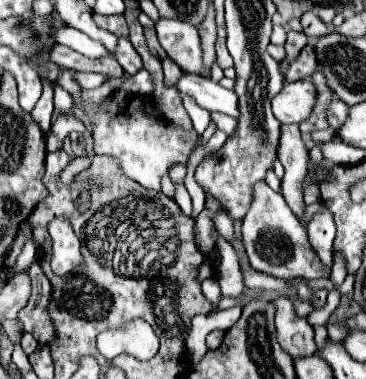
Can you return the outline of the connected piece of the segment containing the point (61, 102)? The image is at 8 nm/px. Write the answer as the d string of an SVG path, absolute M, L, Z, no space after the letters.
M52 83L52 85L54 85L54 93L56 93L56 99L54 99L56 115L68 115L68 113L72 113L74 103L72 103L70 95L66 95L66 91L62 91L62 87L58 87L56 83Z

